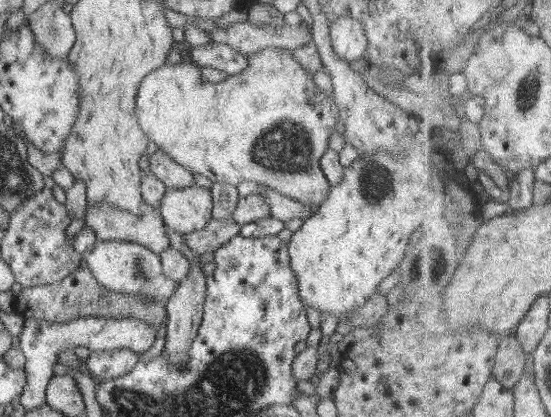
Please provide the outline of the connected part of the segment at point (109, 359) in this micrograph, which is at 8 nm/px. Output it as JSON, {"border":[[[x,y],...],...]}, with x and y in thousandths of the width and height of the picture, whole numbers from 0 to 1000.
{"border":[[[227,835],[165,844],[151,873],[151,885],[171,909],[216,906],[238,892],[252,856],[254,849]]]}

